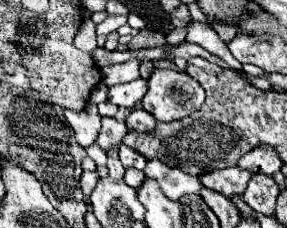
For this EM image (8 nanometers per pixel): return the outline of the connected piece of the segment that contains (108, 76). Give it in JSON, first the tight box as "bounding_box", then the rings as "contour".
{"bounding_box":[101,60,141,86],"contour":[[[129,60],[129,62],[125,62],[125,64],[115,64],[115,66],[111,66],[111,68],[101,68],[103,82],[105,82],[107,86],[131,82],[131,80],[139,78],[139,64],[141,64],[141,60]]]}

